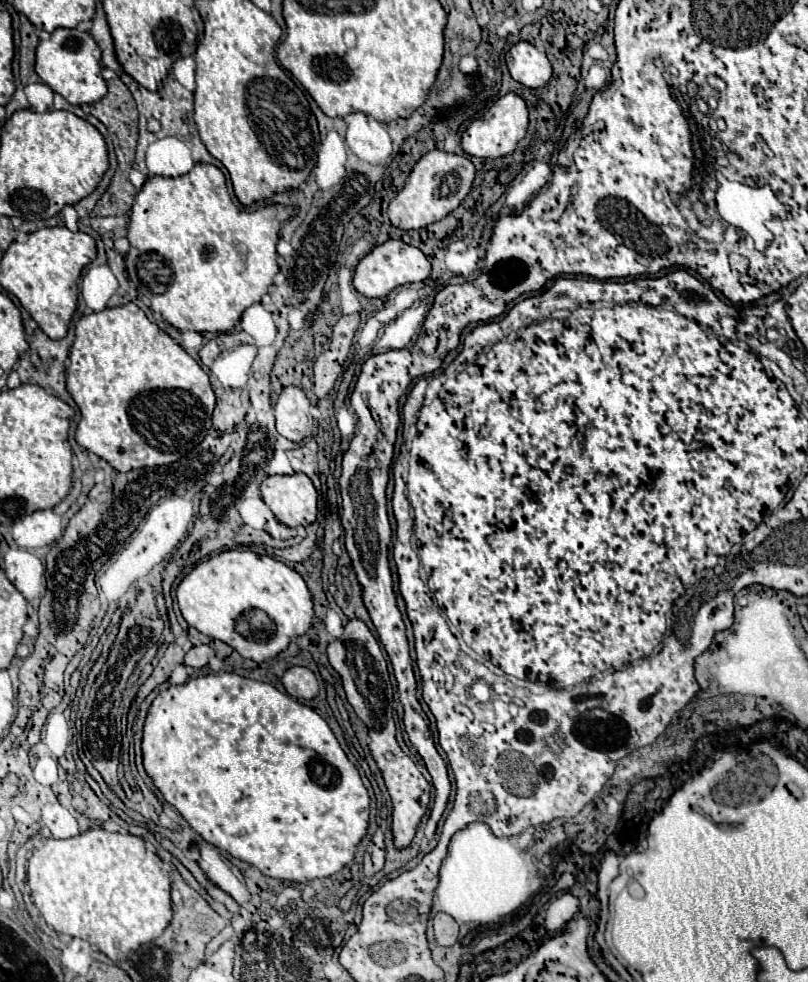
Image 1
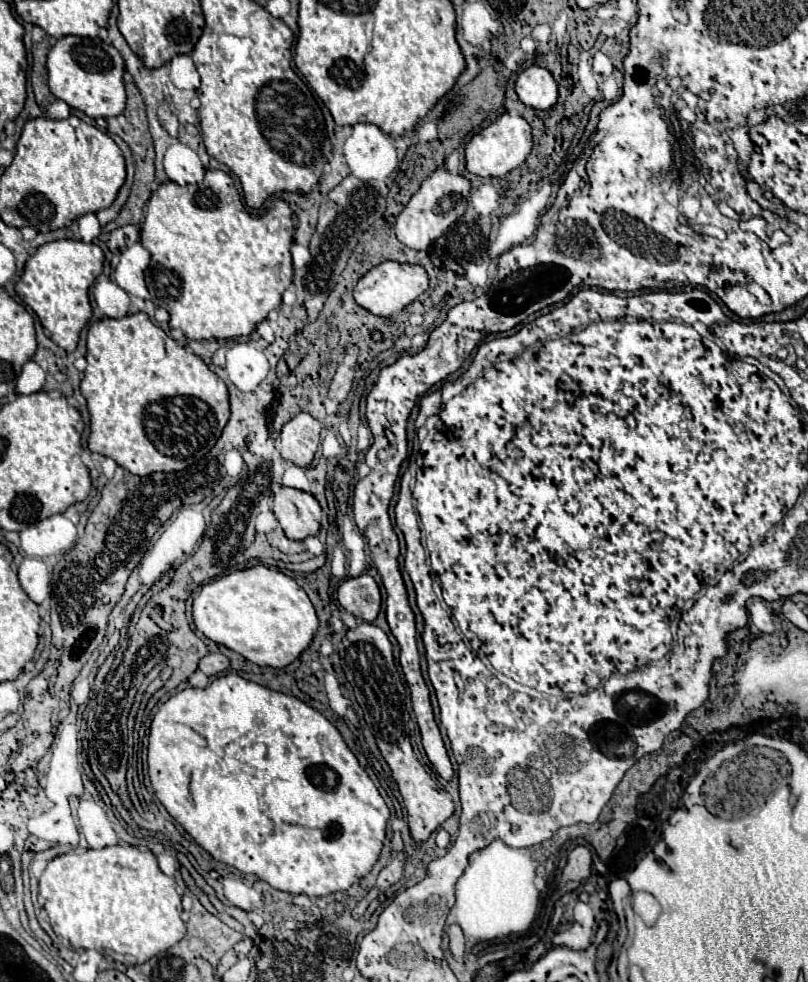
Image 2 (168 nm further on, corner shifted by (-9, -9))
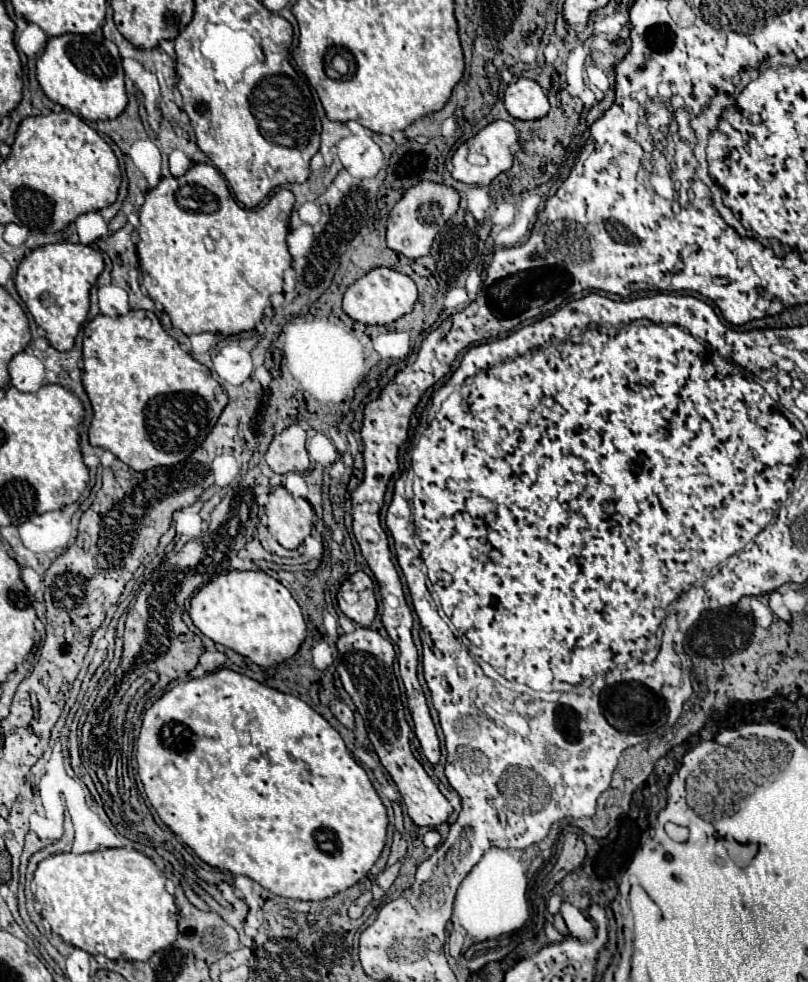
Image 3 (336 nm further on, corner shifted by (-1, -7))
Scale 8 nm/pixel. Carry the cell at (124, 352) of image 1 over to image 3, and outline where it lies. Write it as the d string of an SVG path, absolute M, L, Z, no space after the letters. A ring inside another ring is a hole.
M130 310L130 314L114 318L100 314L84 326L82 384L94 410L88 432L90 444L110 450L118 460L138 472L184 462L210 434L228 402L226 392L210 376L210 370L184 352L162 330L154 312L148 310Z

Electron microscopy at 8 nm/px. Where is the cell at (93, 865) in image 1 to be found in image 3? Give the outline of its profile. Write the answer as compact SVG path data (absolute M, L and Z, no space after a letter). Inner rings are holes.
M106 848L86 854L54 854L42 860L34 872L34 896L42 904L42 918L64 942L110 960L146 960L166 948L178 936L178 910L174 898L166 892L164 872L142 852L128 848Z

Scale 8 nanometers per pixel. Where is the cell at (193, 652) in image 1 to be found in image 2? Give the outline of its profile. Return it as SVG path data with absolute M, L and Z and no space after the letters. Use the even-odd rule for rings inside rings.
M206 654L202 660L200 660L200 666L198 666L206 676L216 676L220 672L226 672L230 668L230 660L224 656L224 654Z

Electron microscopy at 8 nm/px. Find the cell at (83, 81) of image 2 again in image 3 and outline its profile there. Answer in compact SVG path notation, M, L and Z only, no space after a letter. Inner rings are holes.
M82 34L50 38L44 54L36 62L36 70L44 94L84 120L112 120L126 108L128 98L124 90L124 70L118 48L108 40L96 44Z

